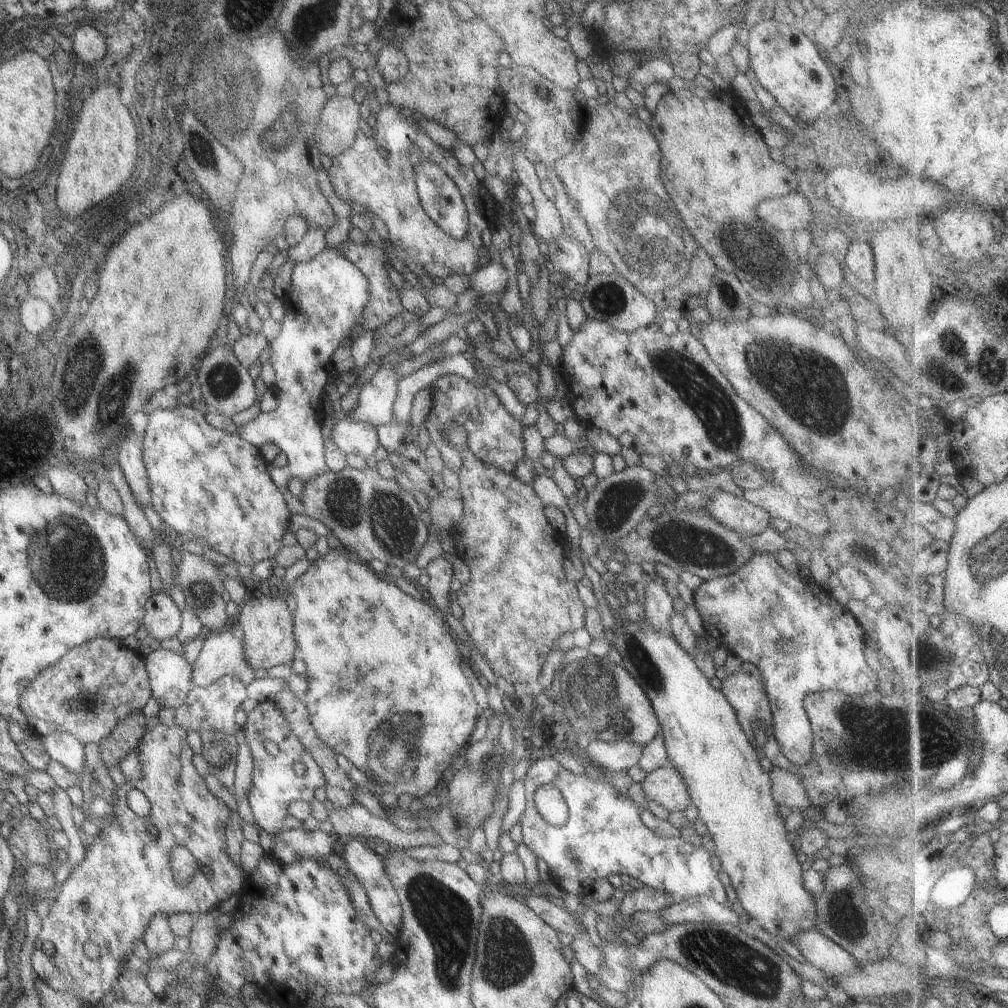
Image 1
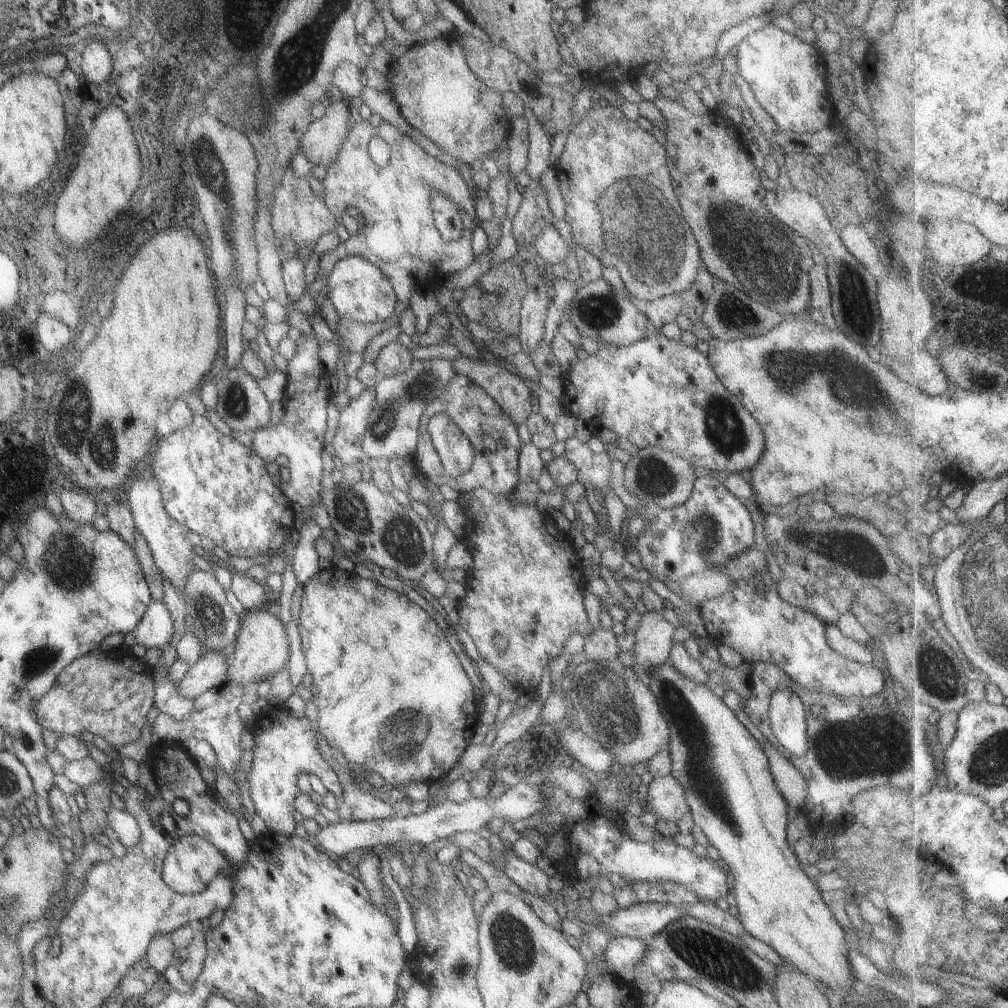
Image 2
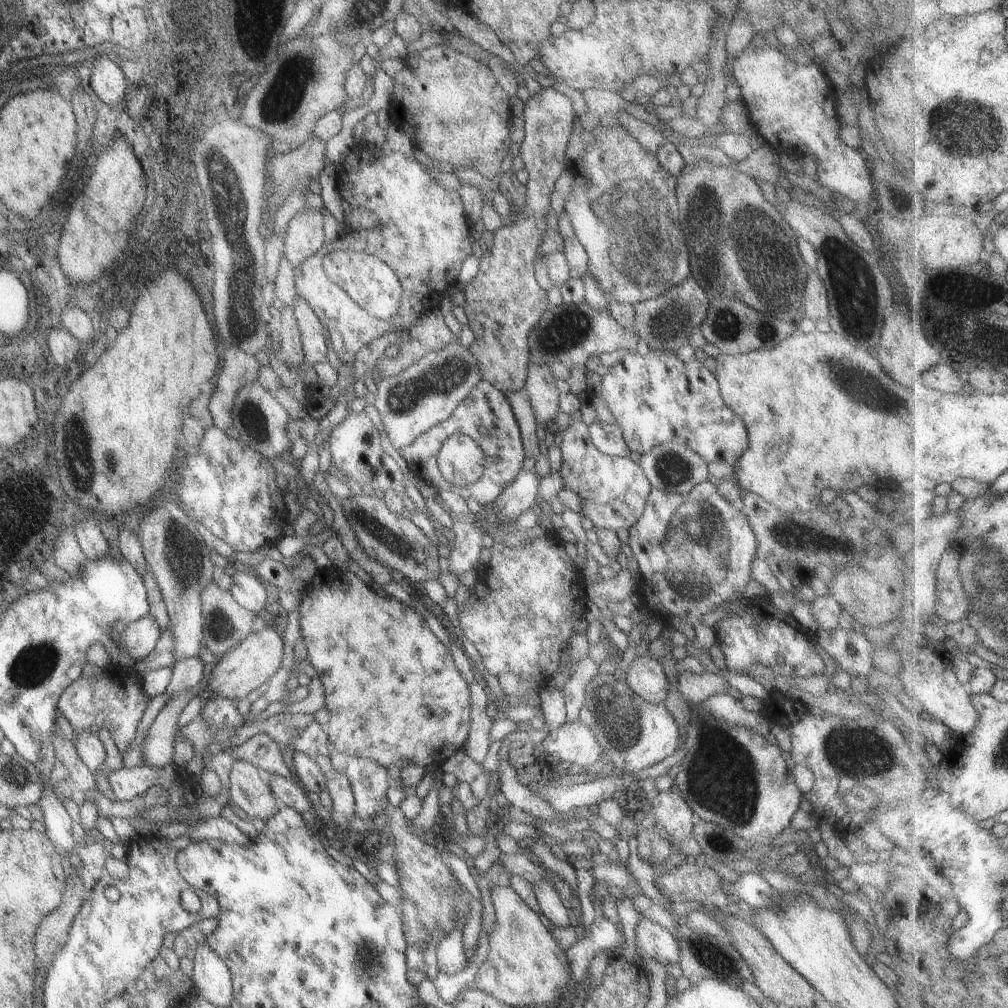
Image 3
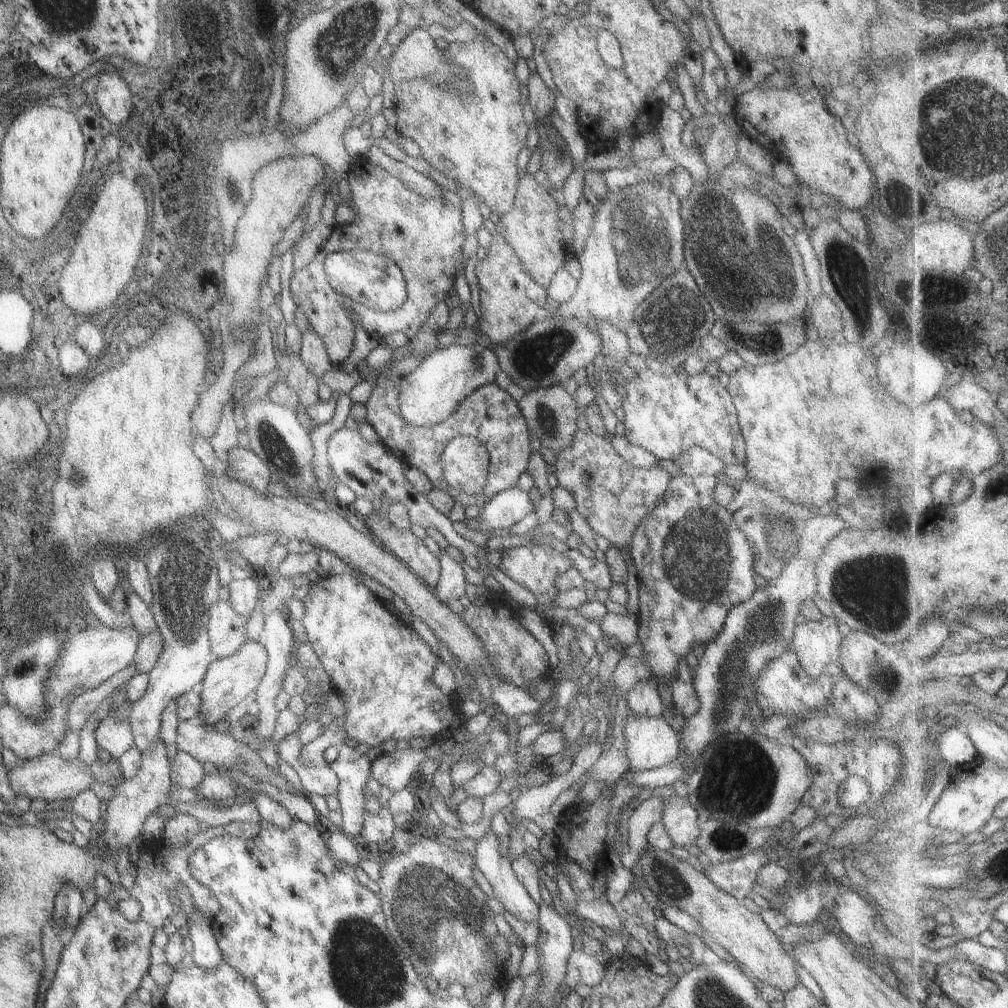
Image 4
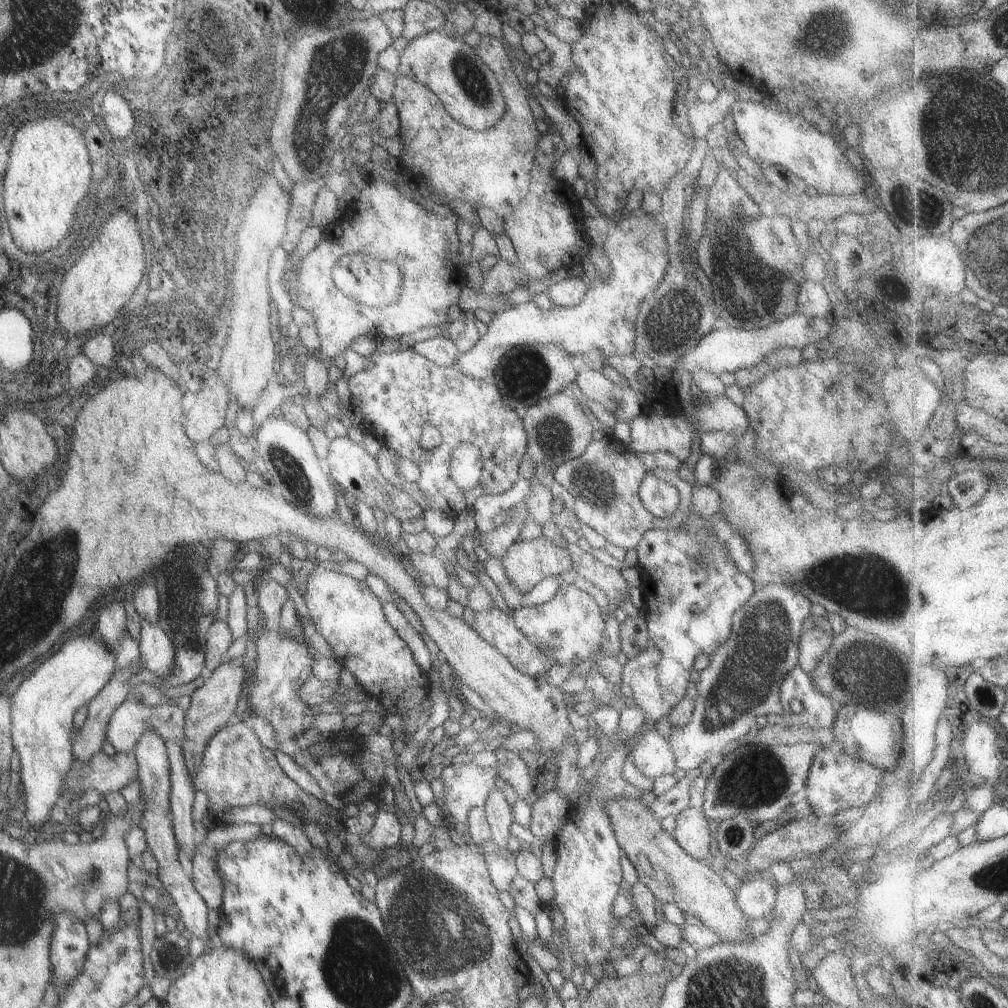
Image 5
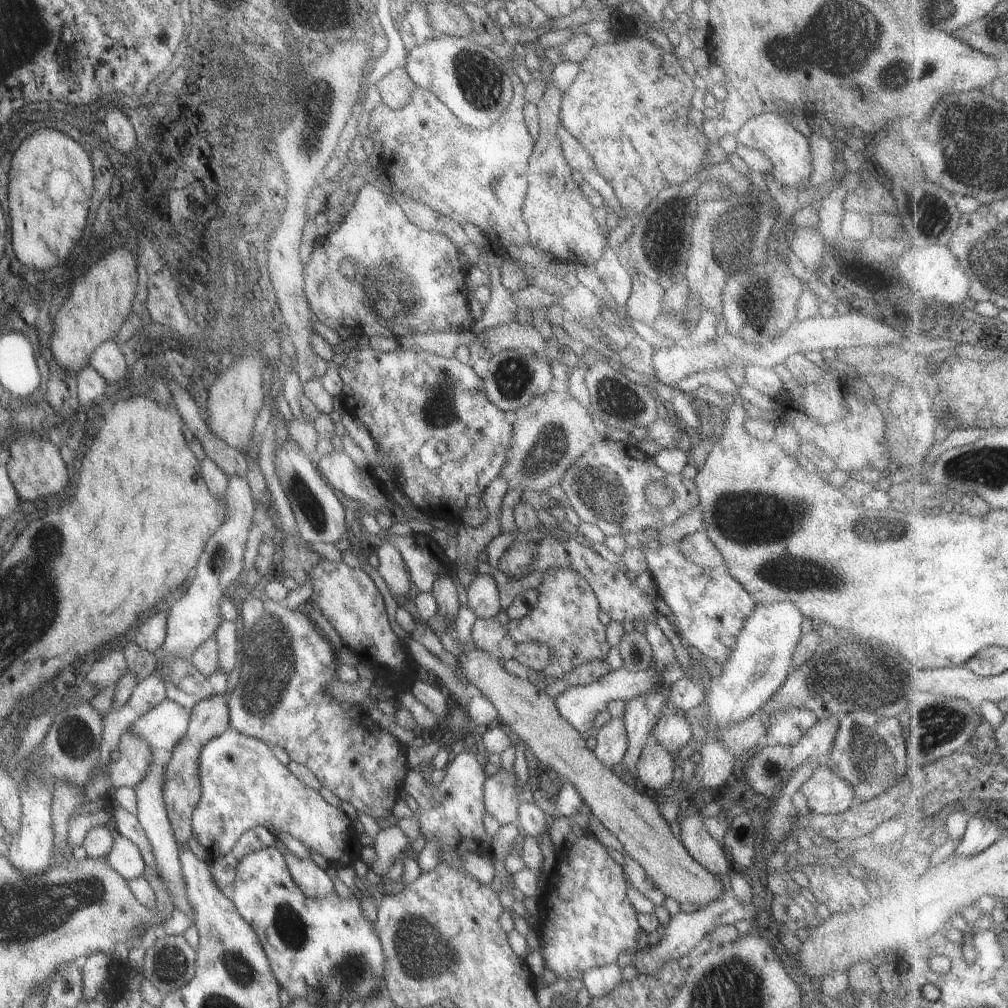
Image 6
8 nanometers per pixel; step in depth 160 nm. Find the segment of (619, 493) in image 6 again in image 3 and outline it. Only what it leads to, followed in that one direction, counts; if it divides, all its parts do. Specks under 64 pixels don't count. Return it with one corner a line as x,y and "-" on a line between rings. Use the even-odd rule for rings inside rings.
572,422
559,435
561,466
559,475
564,488
571,490
581,500
580,516
584,516
593,528
618,531
629,526
641,516
651,486
641,468
628,457
602,454
589,442
588,427

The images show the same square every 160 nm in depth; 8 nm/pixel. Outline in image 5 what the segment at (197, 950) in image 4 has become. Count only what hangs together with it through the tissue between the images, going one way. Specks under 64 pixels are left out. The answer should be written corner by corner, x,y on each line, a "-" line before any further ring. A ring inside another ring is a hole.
145,731
133,745
132,753
136,760
136,779
139,783
142,813
137,826
143,831
146,850
151,852
158,864
157,877
163,888
168,892
178,918
191,936
202,938
206,931
207,907
199,893
194,889
191,879
183,873
183,868
177,859
178,846
174,839
174,832
170,821
169,791
170,776
169,763
164,742
153,732

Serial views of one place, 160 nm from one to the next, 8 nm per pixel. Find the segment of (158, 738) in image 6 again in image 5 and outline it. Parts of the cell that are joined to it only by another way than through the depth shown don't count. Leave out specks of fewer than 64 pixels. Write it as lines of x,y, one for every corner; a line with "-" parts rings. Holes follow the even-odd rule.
133,698
125,699
107,719
105,740
115,748
116,752
131,751
142,732
153,731
165,743
179,743
184,731
185,709
177,703
165,703
155,706
141,704

